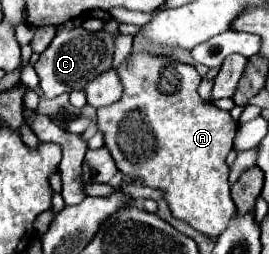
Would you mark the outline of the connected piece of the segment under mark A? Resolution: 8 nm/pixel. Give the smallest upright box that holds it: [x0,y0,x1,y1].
[97,52,237,238]

